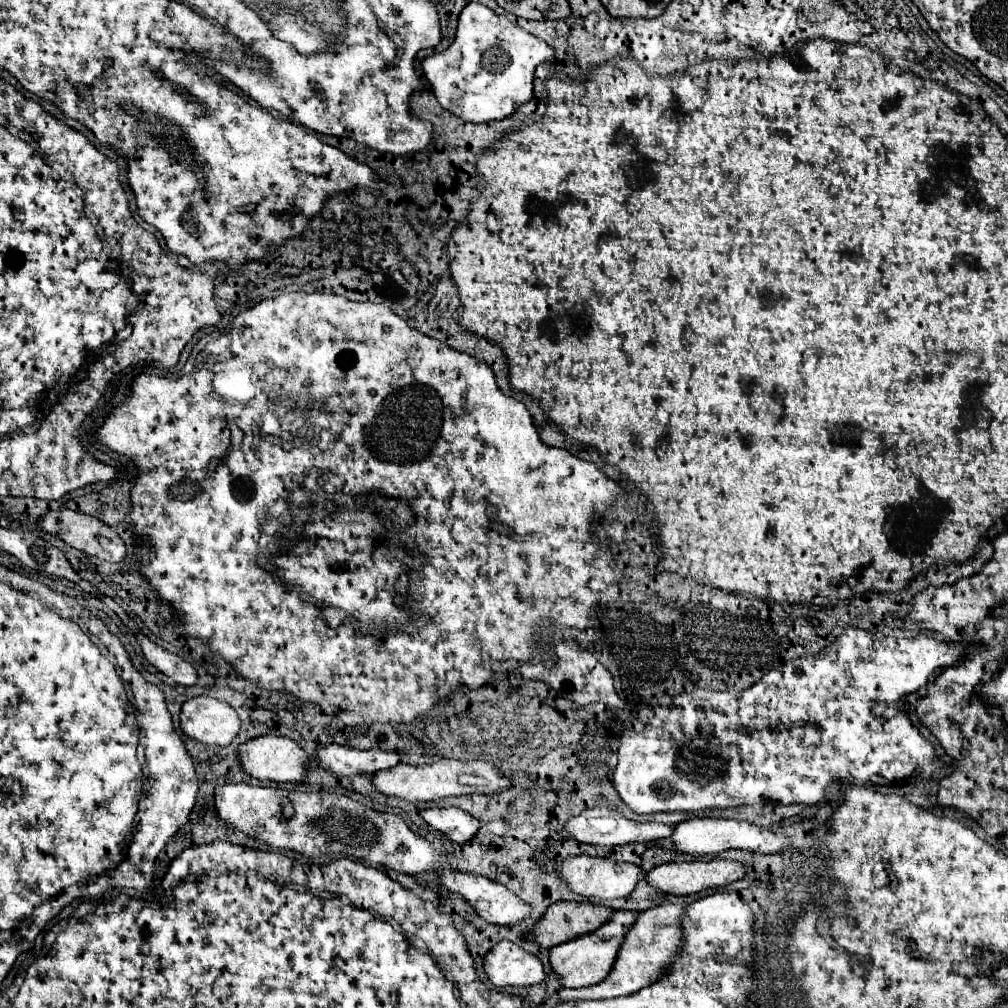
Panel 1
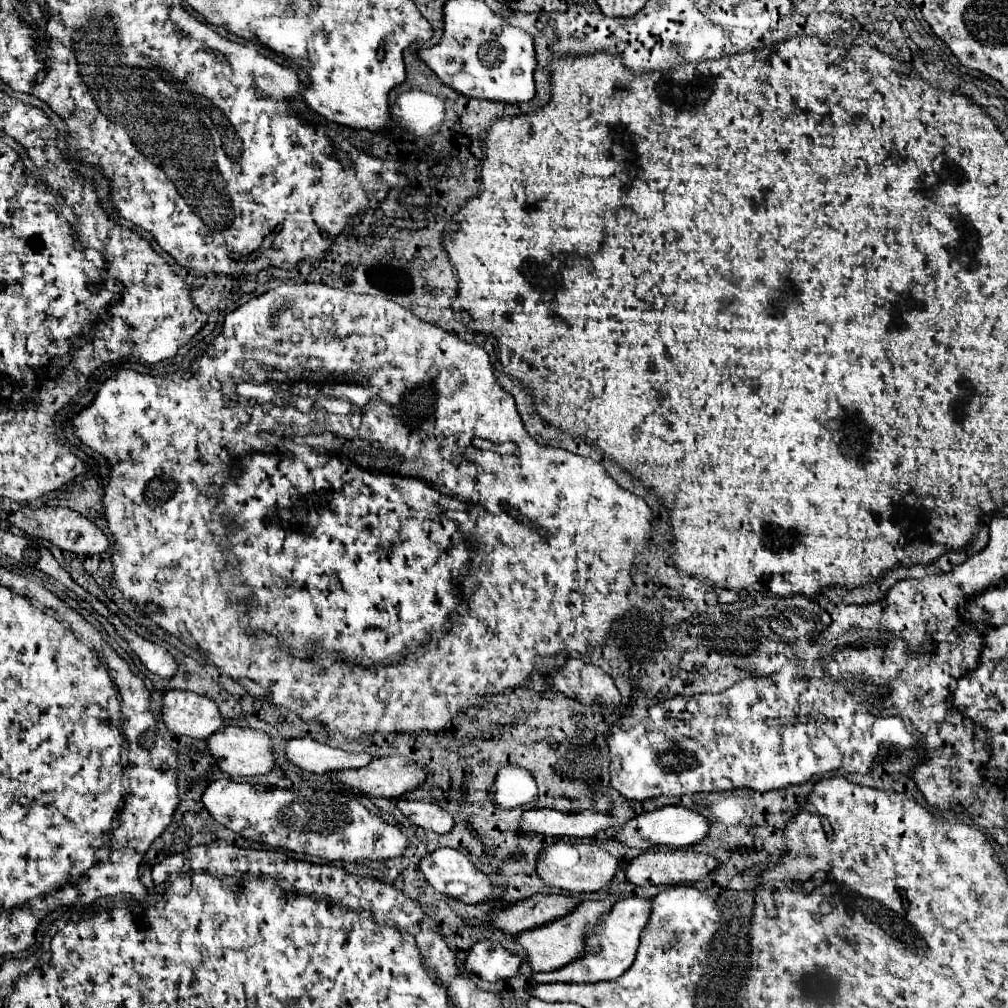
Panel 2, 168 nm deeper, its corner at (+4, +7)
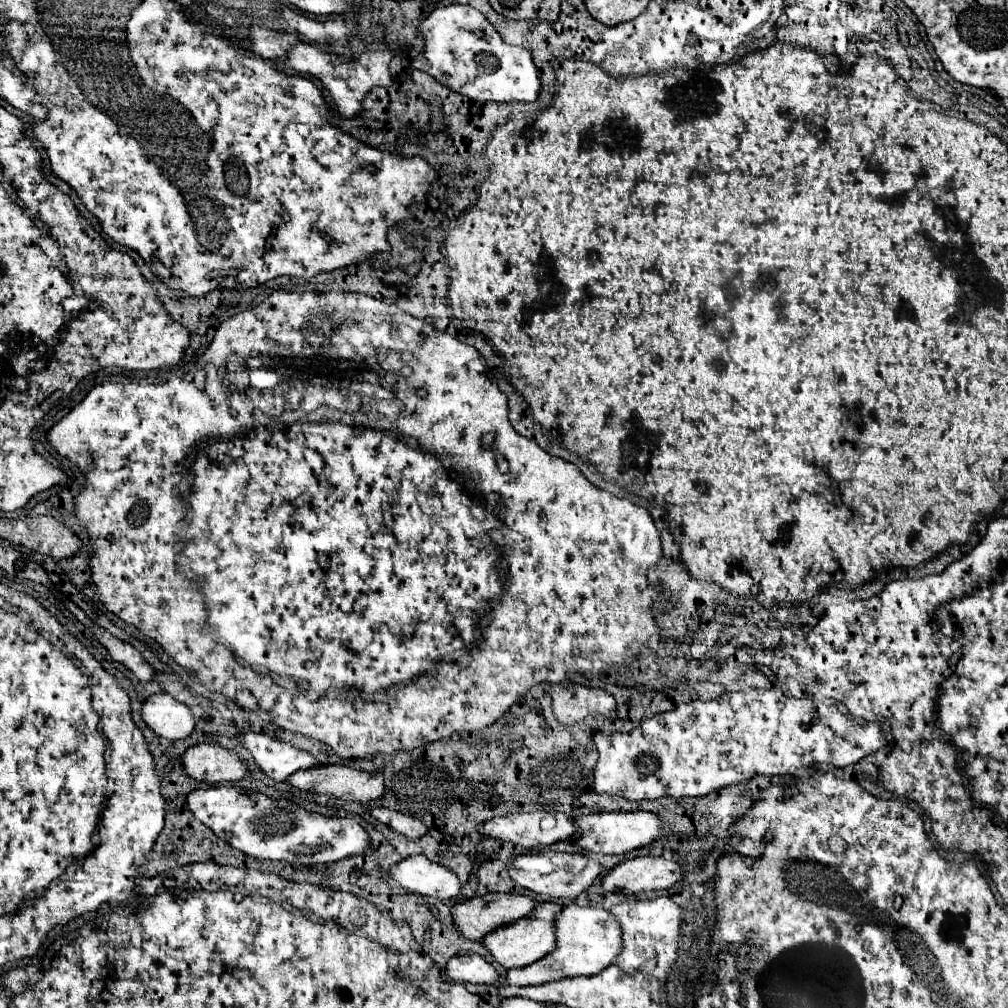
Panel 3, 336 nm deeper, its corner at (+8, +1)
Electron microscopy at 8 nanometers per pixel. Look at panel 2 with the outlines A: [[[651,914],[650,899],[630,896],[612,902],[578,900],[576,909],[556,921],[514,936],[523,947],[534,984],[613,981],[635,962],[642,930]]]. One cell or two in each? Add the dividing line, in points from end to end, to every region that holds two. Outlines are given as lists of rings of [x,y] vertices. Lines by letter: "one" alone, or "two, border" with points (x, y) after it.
A: two, border (614, 902), (584, 935), (584, 951), (575, 960), (552, 971), (532, 972)

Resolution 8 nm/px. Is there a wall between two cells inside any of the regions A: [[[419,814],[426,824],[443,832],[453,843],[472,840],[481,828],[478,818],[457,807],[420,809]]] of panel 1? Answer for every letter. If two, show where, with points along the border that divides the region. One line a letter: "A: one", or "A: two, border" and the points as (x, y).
A: one

